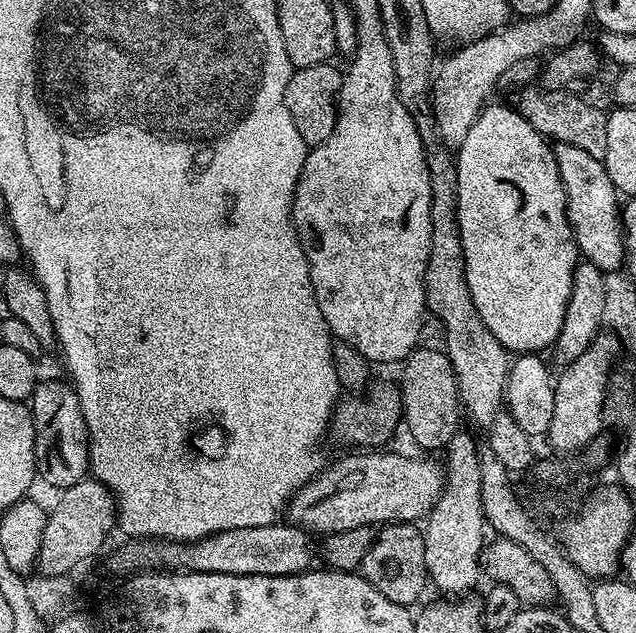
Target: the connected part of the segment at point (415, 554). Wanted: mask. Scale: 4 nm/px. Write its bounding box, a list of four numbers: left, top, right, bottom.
[360,523,428,607]

